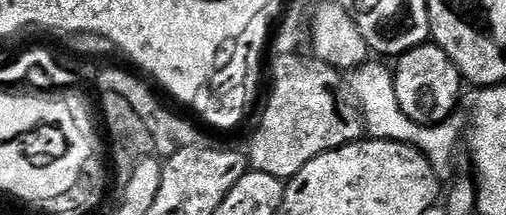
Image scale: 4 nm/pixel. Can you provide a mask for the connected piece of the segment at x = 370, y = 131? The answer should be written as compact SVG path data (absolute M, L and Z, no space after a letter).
M370 60L351 74L351 93L361 108L362 118L365 119L365 134L369 138L411 144L419 152L423 152L423 156L427 156L427 160L437 169L438 175L445 176L453 166L453 157L456 156L457 145L461 142L460 117L454 116L446 122L436 122L433 126L424 126L411 120L411 116L407 116L407 112L399 108L399 100L395 96L393 70L384 64L386 65L381 60Z

